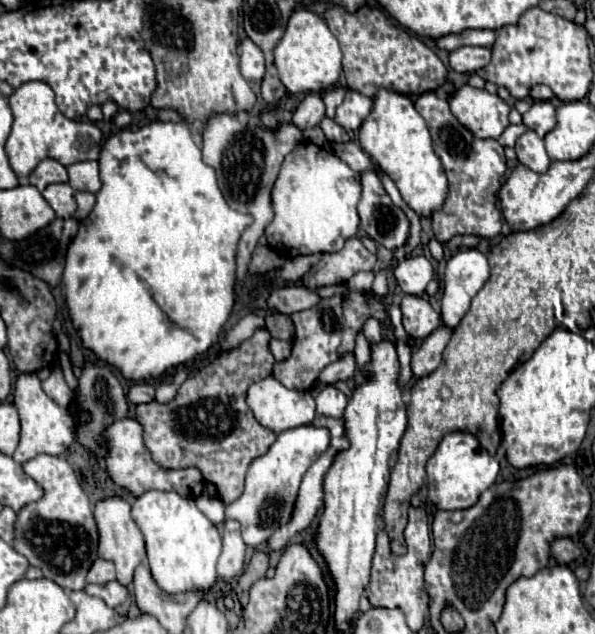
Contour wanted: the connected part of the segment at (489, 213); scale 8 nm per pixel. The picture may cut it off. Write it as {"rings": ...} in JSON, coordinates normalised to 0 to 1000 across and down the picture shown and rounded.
{"rings":[[[728,144],[711,147],[697,159],[701,178],[714,188],[728,235],[745,257],[755,282],[755,304],[741,330],[724,339],[724,361],[731,377],[748,383],[761,371],[802,371],[802,374],[835,374],[842,368],[842,333],[835,326],[835,301],[842,298],[842,282],[852,270],[845,232],[832,219],[805,219],[771,188],[758,178],[755,162],[738,156]]]}

